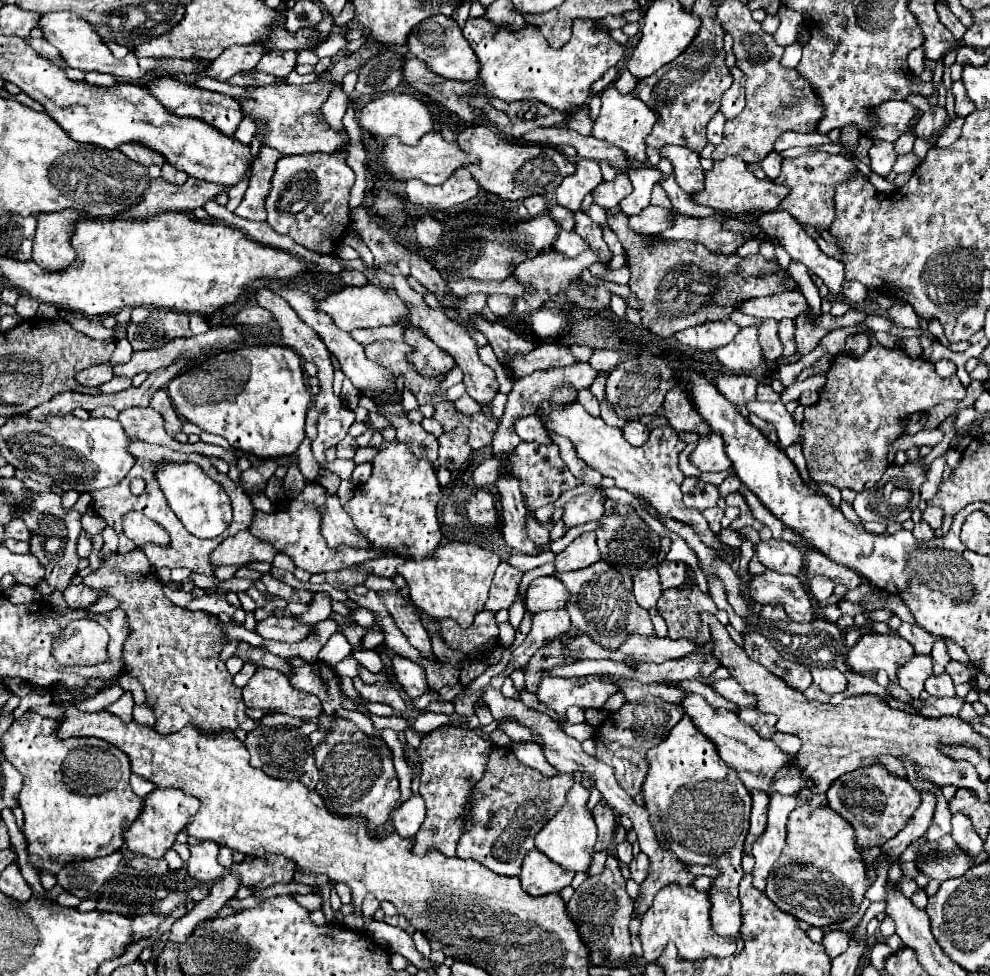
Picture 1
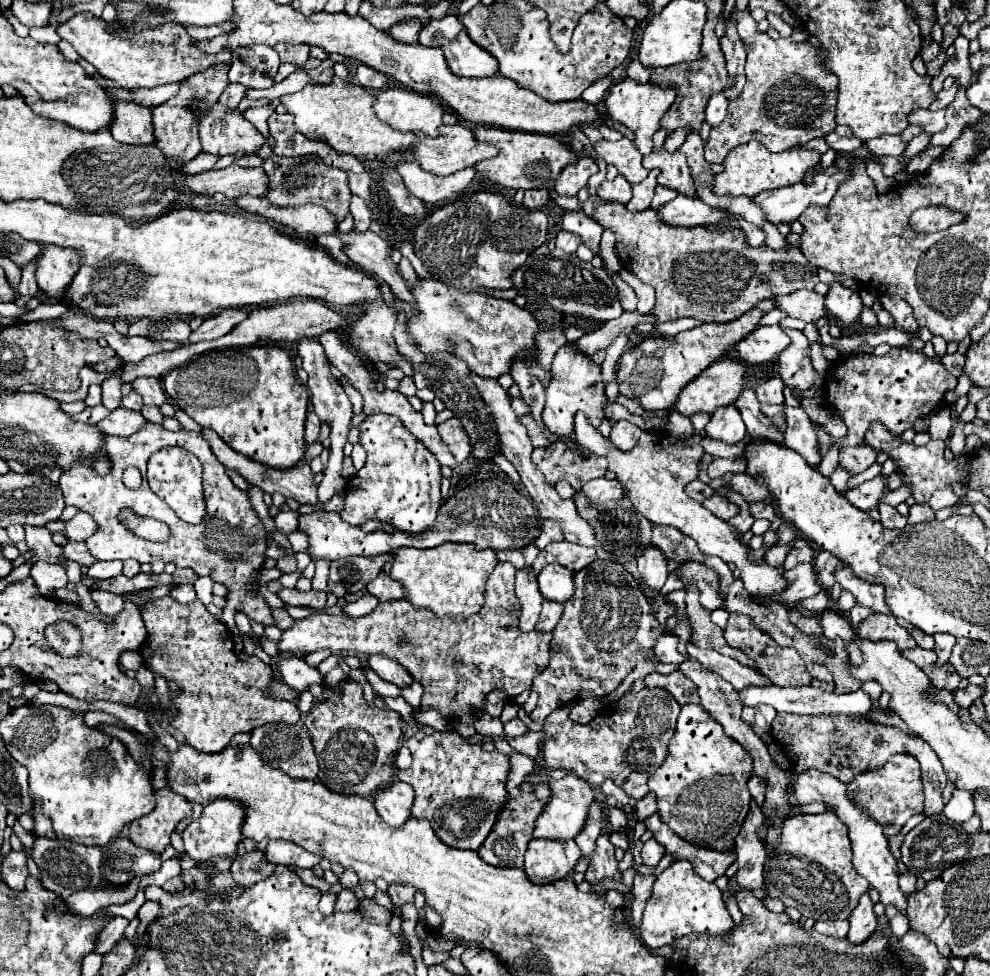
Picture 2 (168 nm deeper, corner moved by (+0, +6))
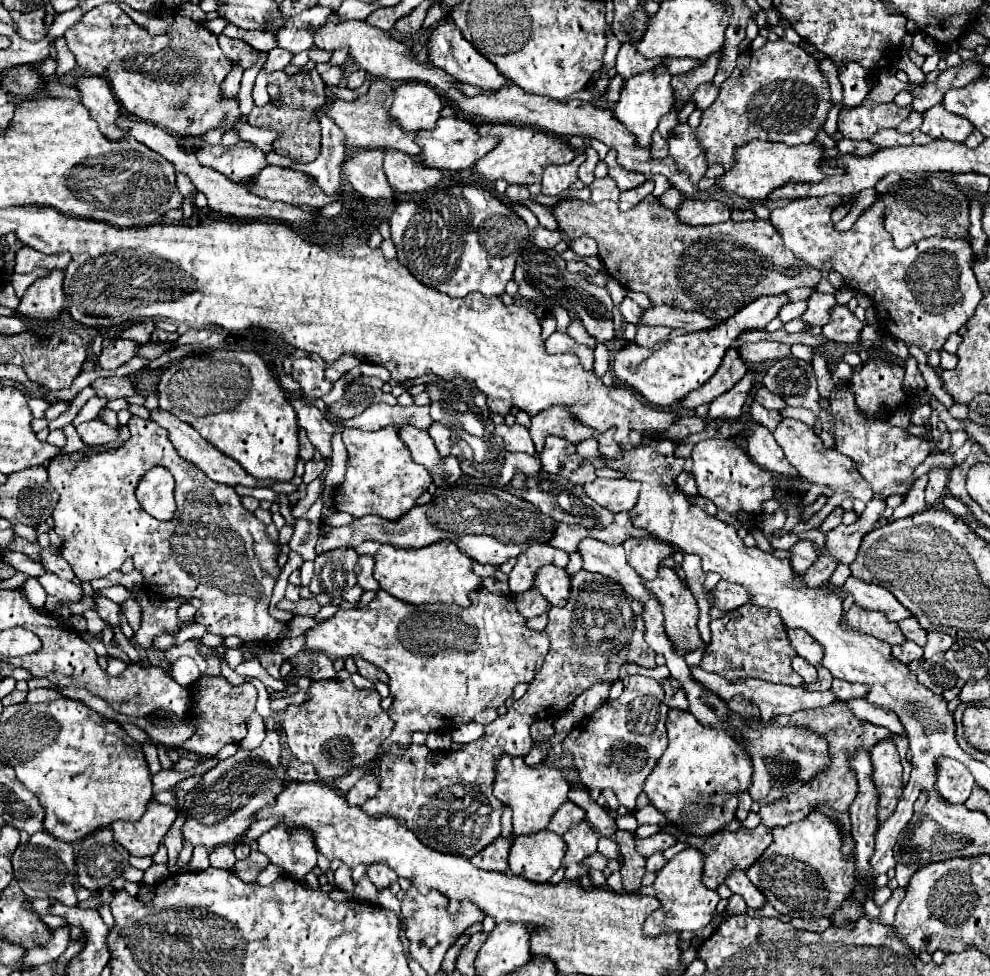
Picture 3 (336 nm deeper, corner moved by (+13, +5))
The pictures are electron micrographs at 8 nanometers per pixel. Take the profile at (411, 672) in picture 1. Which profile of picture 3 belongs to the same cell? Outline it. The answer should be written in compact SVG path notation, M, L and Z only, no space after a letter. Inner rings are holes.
M356 658L354 662L356 662L356 666L358 666L358 674L360 674L360 676L364 676L364 678L368 678L368 680L372 680L372 682L384 682L384 684L390 682L390 680L388 680L388 674L384 674L384 670L376 668L374 664L370 664L370 662L362 660L362 658Z

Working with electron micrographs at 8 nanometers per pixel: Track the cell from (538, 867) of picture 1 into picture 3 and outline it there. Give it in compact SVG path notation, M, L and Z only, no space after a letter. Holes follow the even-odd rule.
M550 830L532 836L516 836L510 848L510 872L530 882L548 882L560 868L566 854L566 842Z

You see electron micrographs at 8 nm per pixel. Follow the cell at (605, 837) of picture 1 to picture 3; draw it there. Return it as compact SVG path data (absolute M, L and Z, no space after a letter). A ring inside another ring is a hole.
M566 802L564 806L560 806L560 810L554 814L548 830L552 830L554 834L562 836L566 834L574 824L584 820L584 810L580 810L580 806L576 806L574 802Z

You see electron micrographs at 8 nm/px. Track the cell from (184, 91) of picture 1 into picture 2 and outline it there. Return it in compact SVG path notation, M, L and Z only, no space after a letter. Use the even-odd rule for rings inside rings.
M201 103L201 109L195 109L195 115L199 115L199 137L201 137L201 143L203 143L203 153L211 153L211 155L217 155L217 157L235 155L235 153L257 155L257 151L265 145L265 137L237 109L231 111L223 105L215 103L215 107L205 111L203 105L205 103Z

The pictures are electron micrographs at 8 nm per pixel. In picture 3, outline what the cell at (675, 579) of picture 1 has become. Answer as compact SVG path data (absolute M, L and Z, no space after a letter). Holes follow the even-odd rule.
M720 580L718 586L714 590L710 590L708 594L712 598L712 606L722 612L734 610L734 608L748 602L748 594L744 594L744 588L728 586L728 582L724 582L724 580Z

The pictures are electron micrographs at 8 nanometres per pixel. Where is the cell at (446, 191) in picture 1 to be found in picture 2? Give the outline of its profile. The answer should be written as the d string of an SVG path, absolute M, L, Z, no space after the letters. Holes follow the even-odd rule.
M417 161L399 163L395 169L403 177L407 189L425 203L439 203L443 199L451 199L459 195L465 187L469 187L471 179L475 177L473 167L461 169L449 177L439 177L423 171L421 165L417 165Z

